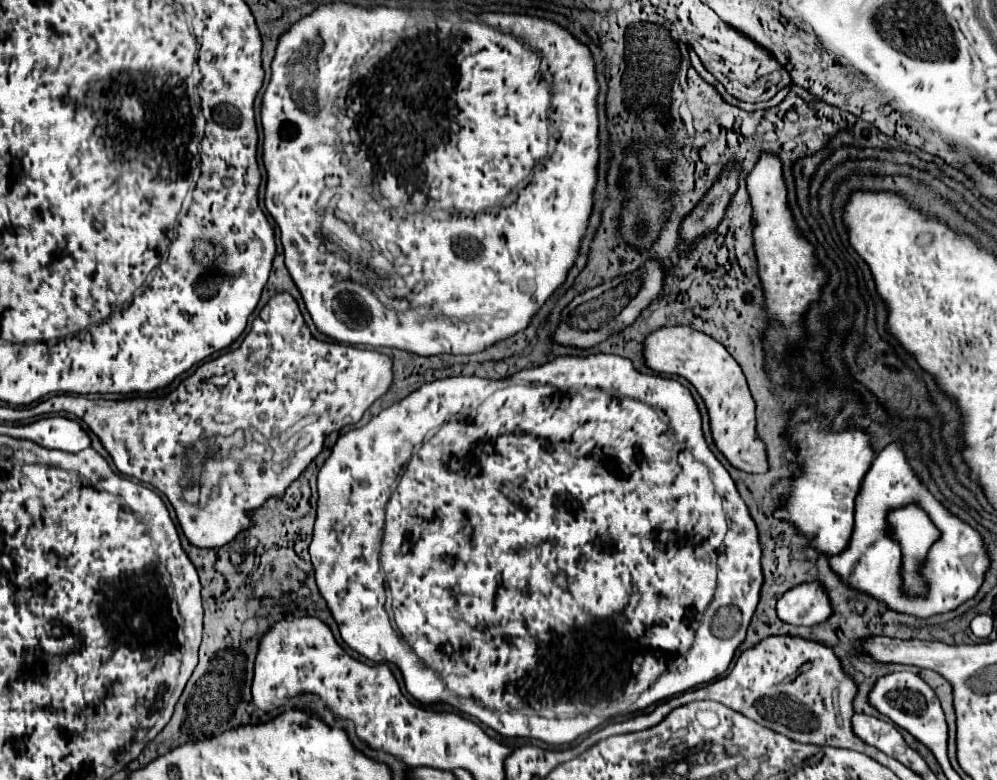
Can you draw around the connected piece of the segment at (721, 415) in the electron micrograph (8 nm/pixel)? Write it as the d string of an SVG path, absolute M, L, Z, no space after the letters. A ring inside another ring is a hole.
M661 327L645 337L641 355L647 369L655 373L679 375L697 389L709 411L713 441L735 469L745 473L767 471L765 445L755 433L755 401L739 363L719 341L693 327Z

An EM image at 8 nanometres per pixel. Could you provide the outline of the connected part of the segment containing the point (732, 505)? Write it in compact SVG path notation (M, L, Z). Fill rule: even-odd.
M599 353L589 357L559 357L543 367L523 369L503 381L489 381L479 377L449 377L449 379L427 383L415 393L411 393L409 397L383 409L365 427L357 427L343 433L337 439L331 457L325 461L325 465L319 471L317 489L319 489L317 521L315 521L315 535L309 553L315 567L319 591L327 601L327 607L331 609L335 623L339 625L343 641L353 651L375 663L395 664L401 669L406 690L419 703L423 705L439 703L439 701L449 703L455 709L473 715L475 719L495 729L503 737L529 737L529 739L545 741L551 746L569 744L579 735L589 733L601 723L609 721L609 717L647 709L657 701L669 699L673 695L693 689L695 685L703 685L719 677L729 667L735 649L743 643L749 621L759 603L763 573L761 573L761 547L759 547L757 527L749 517L747 505L737 493L733 479L729 479L725 467L717 465L715 455L709 451L705 443L705 437L701 433L701 415L697 411L697 403L691 391L675 379L661 379L659 375L639 373L633 369L629 359L623 359L619 355ZM649 405L661 409L663 419L673 421L673 433L669 433L669 425L661 421L661 413L649 409ZM723 497L729 503L725 511L723 511ZM385 509L391 511L391 515L395 517L399 513L397 519L401 521L397 527L395 525L389 527ZM381 515L385 519L385 525L375 525L377 517ZM385 585L389 585L391 589L395 625L401 633L393 627L385 610L385 589L387 589ZM589 715L597 715L601 719L577 719Z

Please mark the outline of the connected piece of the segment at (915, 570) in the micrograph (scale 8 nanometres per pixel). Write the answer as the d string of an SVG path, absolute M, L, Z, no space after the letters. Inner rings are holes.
M909 503L905 507L897 507L893 511L889 511L887 515L887 529L893 541L897 541L901 545L901 591L907 597L921 597L927 595L929 591L929 583L925 579L925 575L921 573L923 565L927 563L927 555L929 549L941 539L941 531L937 529L937 525L931 521L929 515L923 513L923 509L917 503Z

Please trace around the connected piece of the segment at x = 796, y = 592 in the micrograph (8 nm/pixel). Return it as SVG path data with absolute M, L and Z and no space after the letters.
M801 583L777 601L777 617L789 625L817 625L831 615L827 593L819 583Z

